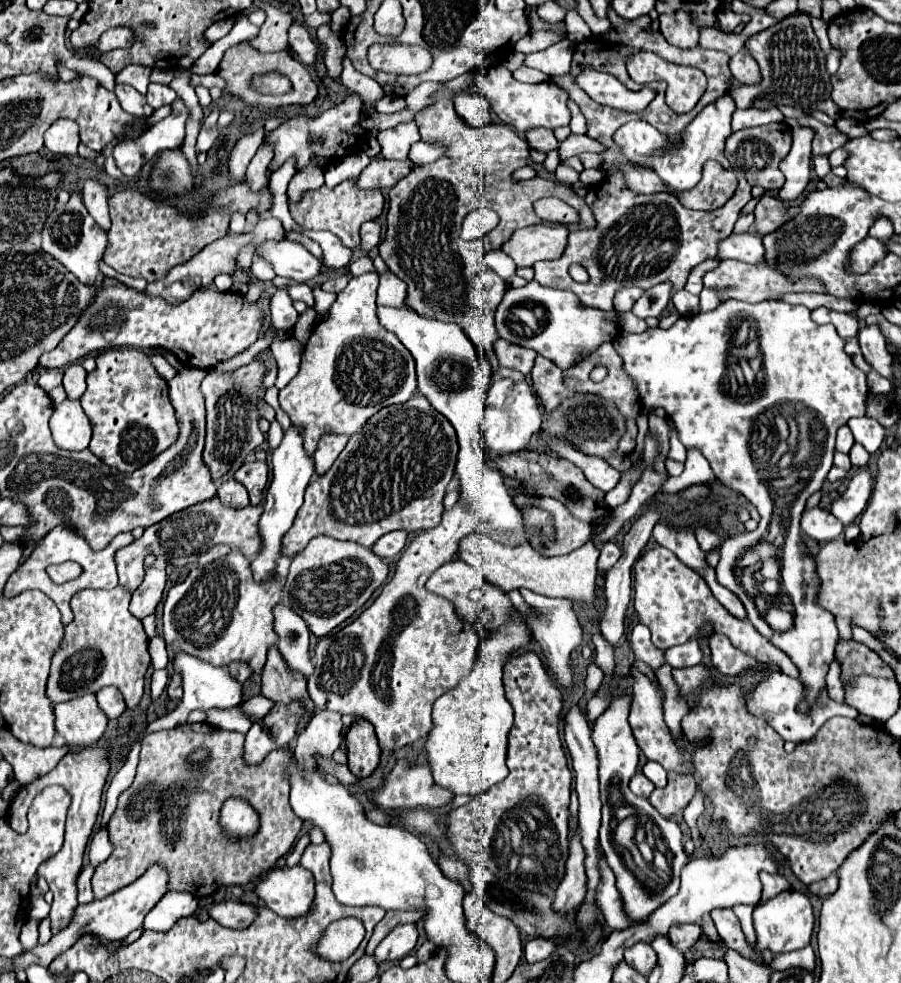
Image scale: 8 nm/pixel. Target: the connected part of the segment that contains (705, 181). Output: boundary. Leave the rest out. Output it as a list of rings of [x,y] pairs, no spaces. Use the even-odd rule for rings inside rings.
[[[714,160],[704,164],[702,179],[691,190],[676,193],[684,207],[706,211],[718,209],[730,199],[736,187],[736,175],[732,169],[724,169]]]

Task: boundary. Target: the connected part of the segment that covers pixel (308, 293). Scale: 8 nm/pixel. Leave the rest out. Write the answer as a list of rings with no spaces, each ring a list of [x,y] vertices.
[[[292,283],[292,285],[288,285],[286,287],[286,291],[288,291],[288,295],[290,295],[290,299],[302,299],[308,307],[312,307],[314,305],[314,297],[312,297],[312,289],[304,283],[304,285],[298,285],[298,283]]]

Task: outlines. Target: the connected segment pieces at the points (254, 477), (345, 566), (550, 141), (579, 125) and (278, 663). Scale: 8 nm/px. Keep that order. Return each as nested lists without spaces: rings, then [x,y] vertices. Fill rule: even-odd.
[[[258,459],[246,461],[236,473],[234,479],[242,483],[250,495],[250,505],[258,505],[264,495],[264,487],[268,481],[268,465]]]
[[[326,535],[314,537],[308,547],[298,553],[288,571],[284,585],[290,607],[310,627],[316,637],[328,635],[336,625],[358,611],[374,591],[374,553],[368,547],[350,541],[338,541]]]
[[[534,129],[534,131],[526,131],[526,141],[528,147],[540,153],[550,153],[550,151],[558,151],[558,141],[554,137],[552,131],[542,131],[542,129]]]
[[[568,101],[568,109],[572,113],[572,121],[570,121],[572,133],[586,133],[586,121],[584,121],[584,115],[580,113],[578,105],[574,101]]]
[[[276,647],[268,649],[268,659],[262,669],[262,695],[268,699],[294,699],[302,697],[306,699],[306,707],[312,707],[312,701],[306,693],[306,681],[302,675],[290,675],[282,655]]]

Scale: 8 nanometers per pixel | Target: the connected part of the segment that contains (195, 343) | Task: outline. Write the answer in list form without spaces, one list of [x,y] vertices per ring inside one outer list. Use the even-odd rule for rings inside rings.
[[[110,279],[104,281],[102,289],[98,291],[94,303],[82,313],[82,319],[76,323],[74,331],[70,331],[62,343],[50,351],[44,353],[40,357],[40,367],[42,369],[64,369],[66,365],[94,353],[94,351],[104,351],[104,349],[114,349],[114,347],[136,347],[136,349],[148,349],[148,347],[158,347],[158,349],[166,349],[170,353],[174,353],[184,367],[198,367],[198,369],[212,369],[216,363],[234,357],[236,353],[244,351],[246,347],[250,347],[256,339],[258,333],[262,329],[262,311],[258,309],[256,303],[248,303],[242,295],[238,293],[220,293],[216,289],[200,289],[196,291],[190,299],[186,299],[180,305],[168,305],[162,299],[154,299],[148,297],[132,287],[122,285],[120,281],[110,283]],[[96,315],[100,315],[100,329],[94,327],[94,319]]]

